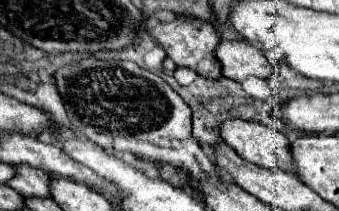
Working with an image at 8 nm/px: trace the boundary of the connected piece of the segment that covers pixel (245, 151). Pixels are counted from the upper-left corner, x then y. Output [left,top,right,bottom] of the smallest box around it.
[219,119,293,173]

